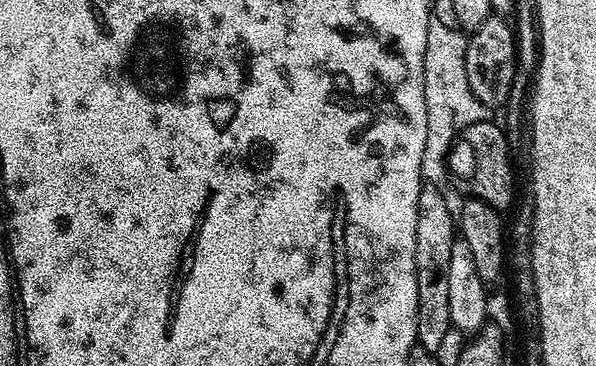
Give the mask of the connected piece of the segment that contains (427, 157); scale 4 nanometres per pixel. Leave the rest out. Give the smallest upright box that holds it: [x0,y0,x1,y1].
[420,18,490,188]

